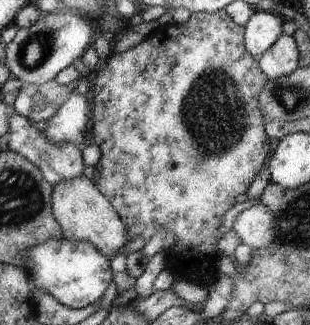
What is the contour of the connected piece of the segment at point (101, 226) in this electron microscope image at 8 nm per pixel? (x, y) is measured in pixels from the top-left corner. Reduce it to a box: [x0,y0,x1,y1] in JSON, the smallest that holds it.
[53,175,131,259]

